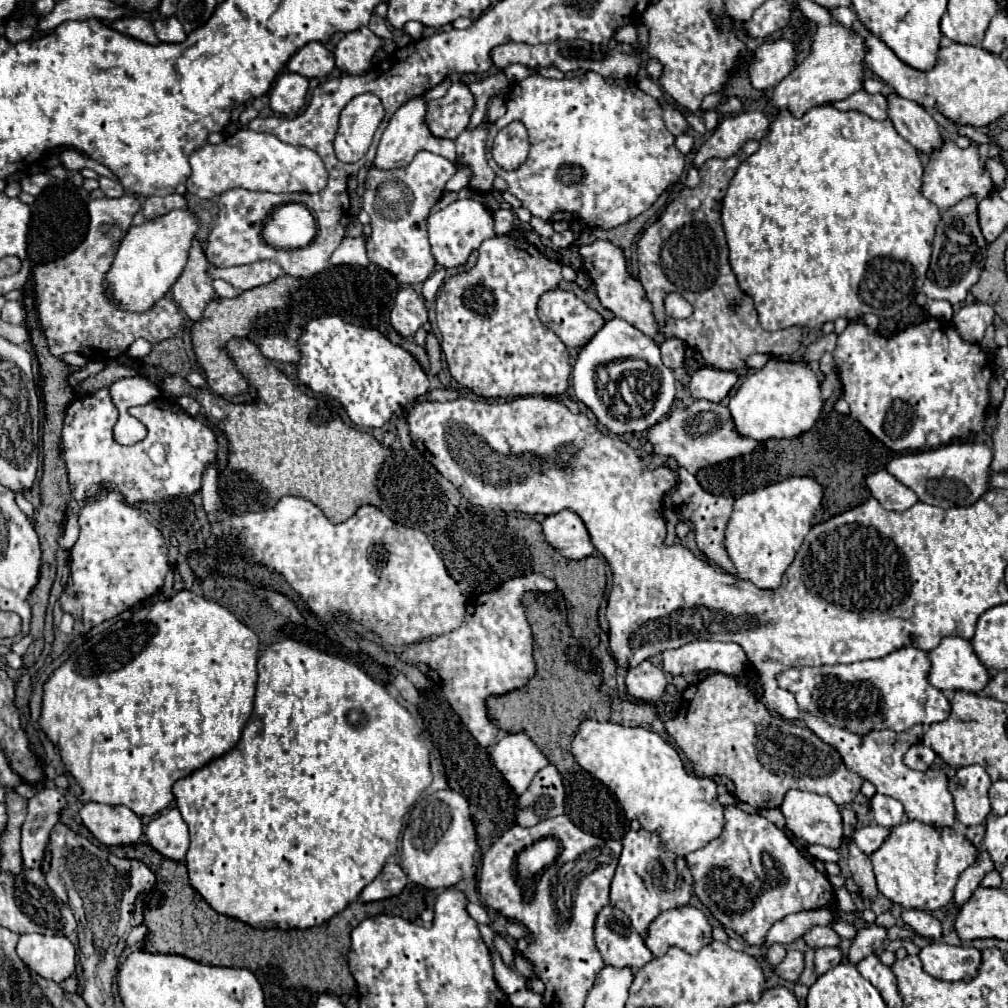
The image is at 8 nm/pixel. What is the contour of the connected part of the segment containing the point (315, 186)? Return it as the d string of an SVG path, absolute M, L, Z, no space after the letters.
M242 128L220 144L206 144L190 156L192 174L188 178L188 192L198 198L212 198L232 188L246 188L256 192L308 192L318 194L328 184L328 172L322 158L304 146L292 146L278 140L274 134L254 132Z

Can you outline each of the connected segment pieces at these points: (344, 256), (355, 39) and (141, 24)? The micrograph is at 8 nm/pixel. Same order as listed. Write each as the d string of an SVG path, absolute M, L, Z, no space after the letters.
M344 238L332 256L332 264L366 266L368 254L366 254L366 246L364 246L364 238Z
M366 26L354 32L348 32L334 50L338 70L344 74L354 74L354 76L366 74L372 68L372 56L376 48L380 46L390 46L392 50L392 44L388 40L378 38Z
M134 16L134 18L126 18L126 20L116 20L112 22L112 28L124 36L130 36L130 38L136 38L140 42L146 42L146 44L158 44L160 40L156 38L154 34L154 28L152 28L152 22L146 20L146 18L140 18L140 16Z

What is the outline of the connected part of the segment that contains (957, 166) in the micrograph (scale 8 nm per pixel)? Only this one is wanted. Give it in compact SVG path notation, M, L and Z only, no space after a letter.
M944 142L942 150L932 154L928 160L928 166L924 168L922 194L928 200L932 200L940 210L948 210L960 200L970 198L970 196L980 202L990 194L990 190L992 190L992 180L990 180L988 170L980 164L976 146L968 146L962 150L954 142Z

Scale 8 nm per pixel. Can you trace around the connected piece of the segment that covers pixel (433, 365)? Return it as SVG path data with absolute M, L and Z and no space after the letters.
M428 334L426 352L430 358L430 374L438 374L440 372L440 344L438 344L436 336L432 336L432 334Z

